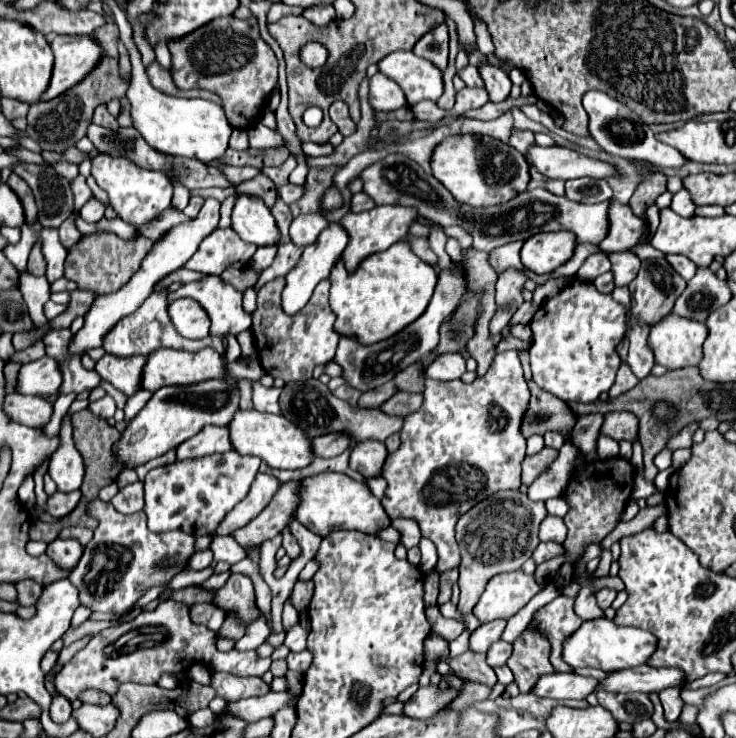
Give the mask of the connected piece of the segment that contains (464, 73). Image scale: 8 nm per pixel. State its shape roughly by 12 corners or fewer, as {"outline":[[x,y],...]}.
{"outline":[[468,64],[458,72],[466,86],[484,84],[476,66]]}

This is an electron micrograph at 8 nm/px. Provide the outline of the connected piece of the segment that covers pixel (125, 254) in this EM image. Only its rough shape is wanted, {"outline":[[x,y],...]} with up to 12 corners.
{"outline":[[82,236],[64,276],[80,290],[118,290],[152,248],[150,238]]}

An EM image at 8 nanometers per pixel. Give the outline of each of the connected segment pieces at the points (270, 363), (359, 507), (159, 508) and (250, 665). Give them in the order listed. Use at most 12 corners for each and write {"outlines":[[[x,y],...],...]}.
{"outlines":[[[284,278],[258,290],[252,334],[266,374],[308,380],[338,346],[322,280],[298,314]],[[346,474],[304,478],[294,514],[308,530],[378,534],[380,500]],[[228,450],[150,470],[156,534],[212,534],[260,458]],[[164,600],[98,632],[56,674],[62,696],[186,682],[188,668],[262,676],[270,658],[220,652],[190,606]]]}

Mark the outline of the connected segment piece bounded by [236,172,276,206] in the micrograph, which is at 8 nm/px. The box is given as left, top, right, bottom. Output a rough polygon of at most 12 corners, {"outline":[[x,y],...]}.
{"outline":[[264,172],[240,182],[236,192],[272,206],[276,186]]}

